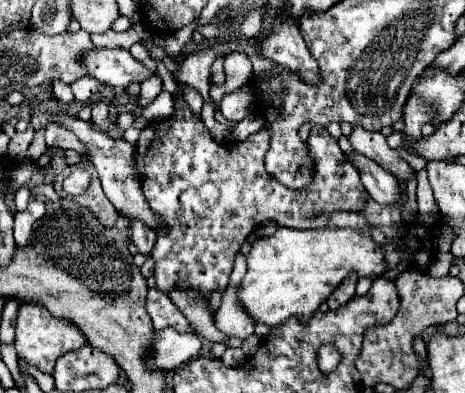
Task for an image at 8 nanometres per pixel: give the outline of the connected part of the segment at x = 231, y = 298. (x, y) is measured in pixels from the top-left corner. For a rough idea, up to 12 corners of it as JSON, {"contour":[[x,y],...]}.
{"contour":[[237,252],[229,286],[215,312],[215,326],[229,338],[251,336],[255,322],[237,300],[247,270]]}

